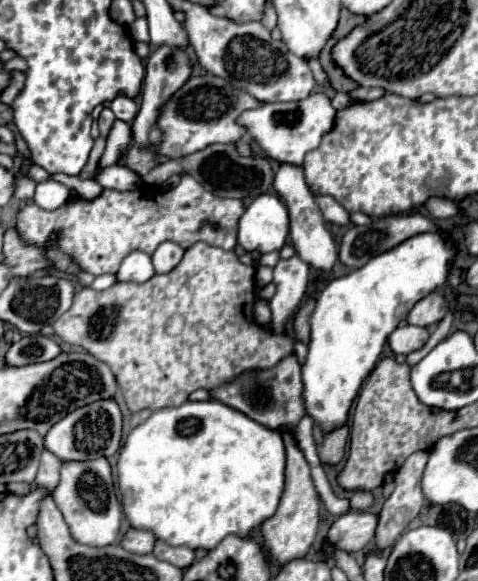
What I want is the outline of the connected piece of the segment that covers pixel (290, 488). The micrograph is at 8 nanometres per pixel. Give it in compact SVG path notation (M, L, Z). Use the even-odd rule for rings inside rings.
M284 433L284 445L286 445L286 487L284 487L284 495L280 499L278 511L274 517L266 519L260 527L260 535L264 545L268 547L270 555L274 557L274 561L278 565L286 565L294 559L302 559L306 557L306 553L310 551L316 533L318 533L318 525L320 525L320 497L318 491L312 483L310 477L310 467L300 451L300 447L294 443L292 433Z

